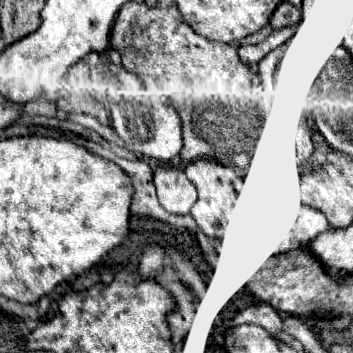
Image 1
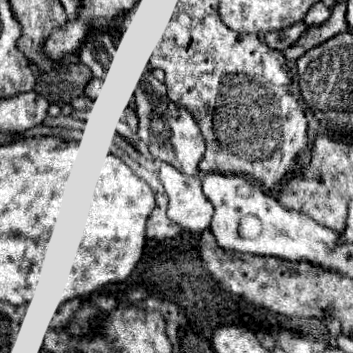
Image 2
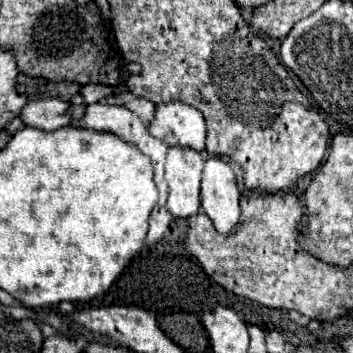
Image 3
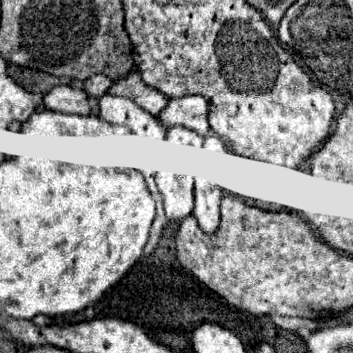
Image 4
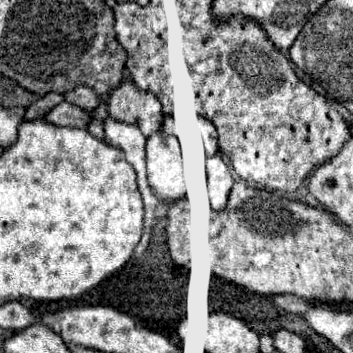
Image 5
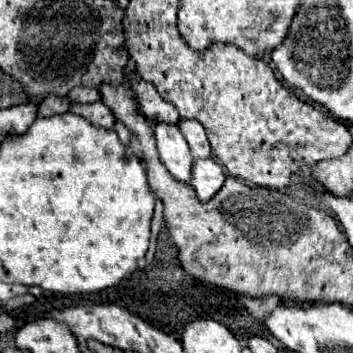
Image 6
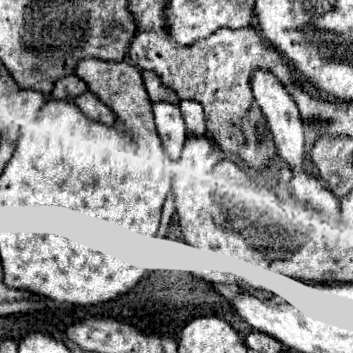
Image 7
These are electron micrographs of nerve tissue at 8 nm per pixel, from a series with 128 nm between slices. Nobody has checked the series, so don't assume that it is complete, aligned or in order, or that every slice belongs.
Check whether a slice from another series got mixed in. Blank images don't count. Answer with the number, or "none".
none

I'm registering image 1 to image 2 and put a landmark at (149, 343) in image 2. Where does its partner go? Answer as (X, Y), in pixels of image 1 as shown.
(127, 331)

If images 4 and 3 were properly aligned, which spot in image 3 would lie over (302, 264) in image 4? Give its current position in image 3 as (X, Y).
(305, 257)

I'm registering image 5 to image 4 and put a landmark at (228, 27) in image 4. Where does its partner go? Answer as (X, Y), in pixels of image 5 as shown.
(235, 39)

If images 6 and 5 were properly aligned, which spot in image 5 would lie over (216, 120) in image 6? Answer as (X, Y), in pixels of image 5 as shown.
(228, 110)

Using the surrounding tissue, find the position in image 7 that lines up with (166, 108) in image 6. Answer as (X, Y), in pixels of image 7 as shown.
(161, 93)

